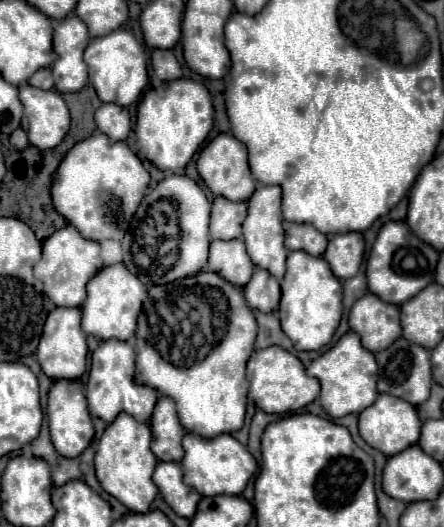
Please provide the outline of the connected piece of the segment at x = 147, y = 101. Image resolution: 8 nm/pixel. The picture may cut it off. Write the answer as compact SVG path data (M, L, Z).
M176 79L146 91L138 105L136 143L142 157L162 171L182 171L206 141L214 125L214 107L208 89L192 79Z

